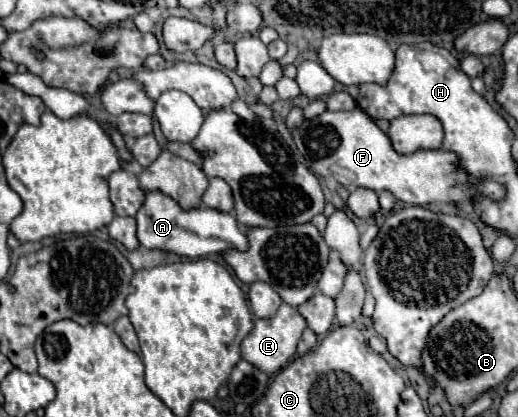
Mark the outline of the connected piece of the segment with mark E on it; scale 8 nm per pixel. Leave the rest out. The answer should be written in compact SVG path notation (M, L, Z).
M281 304L275 316L255 320L253 330L241 342L241 358L247 360L249 364L253 364L255 368L259 368L267 374L273 374L273 372L281 370L293 358L293 354L297 350L297 342L305 328L307 328L305 318L297 312L297 308L293 308L289 304Z

